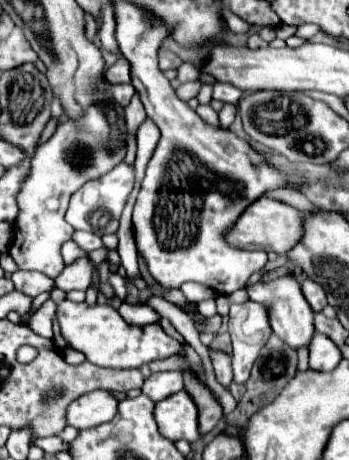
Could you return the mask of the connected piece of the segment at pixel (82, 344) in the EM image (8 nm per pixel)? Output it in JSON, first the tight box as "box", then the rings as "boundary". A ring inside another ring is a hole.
{"box":[57,300,181,370],"boundary":[[[63,300],[57,306],[57,322],[61,326],[61,336],[65,338],[65,342],[71,348],[83,352],[91,364],[103,368],[117,368],[117,370],[139,368],[153,360],[171,358],[181,348],[181,344],[175,338],[165,334],[159,322],[147,326],[127,324],[111,304],[97,302],[91,306],[87,302]]]}

